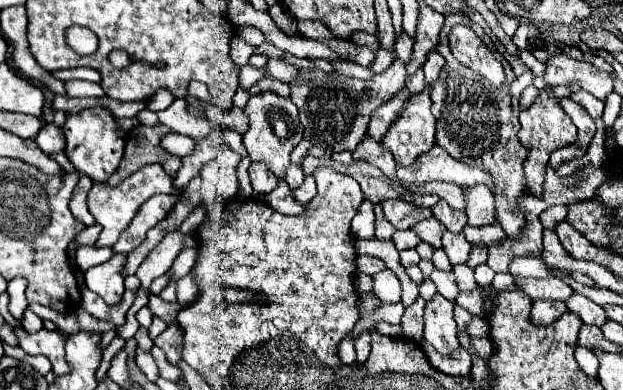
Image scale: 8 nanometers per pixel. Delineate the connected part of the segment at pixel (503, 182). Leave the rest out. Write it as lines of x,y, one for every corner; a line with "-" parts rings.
454,18
444,20
444,26
438,36
436,52
440,52
446,64
440,70
438,80
432,84
432,114
436,118
436,144
442,146
452,158
466,164
478,164
484,172
492,176
494,182
494,200
496,200
496,220
510,238
518,238
524,226
524,212
518,210
516,198
526,192
524,186
524,168
522,162
528,156
528,150
518,140
518,116
510,106
510,82
514,72
510,64
504,64
506,80
500,88
492,88
478,72
464,68
448,48
448,34
458,22

